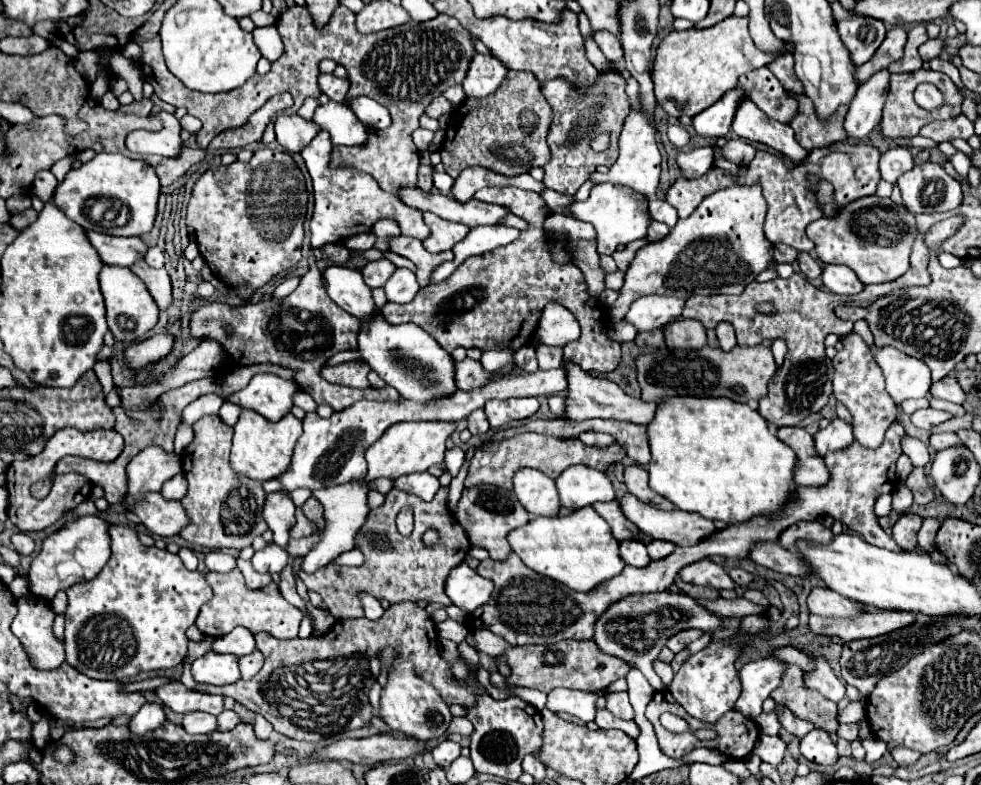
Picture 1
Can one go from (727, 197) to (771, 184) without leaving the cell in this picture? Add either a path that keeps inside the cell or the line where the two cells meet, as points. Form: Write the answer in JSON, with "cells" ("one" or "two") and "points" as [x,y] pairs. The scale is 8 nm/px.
{"cells":"two","points":[[735,183],[741,185],[761,184],[763,195],[767,202],[767,214],[763,229],[766,238],[773,245]]}

